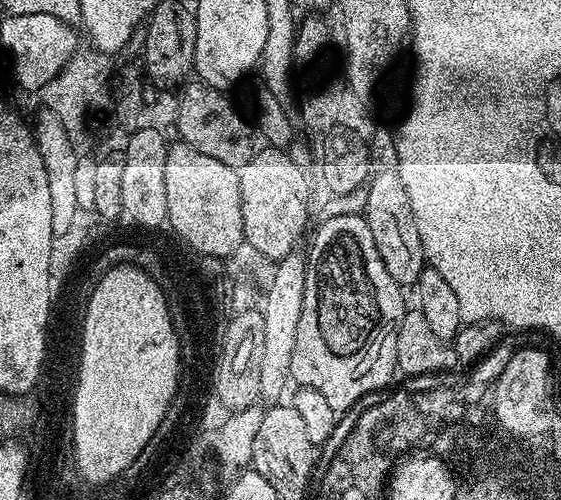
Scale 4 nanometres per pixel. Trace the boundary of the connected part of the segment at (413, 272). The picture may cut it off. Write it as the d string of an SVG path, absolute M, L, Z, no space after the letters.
M393 169L377 174L369 179L364 190L364 195L366 194L364 217L368 228L372 228L372 240L376 240L376 252L380 252L384 268L388 268L388 276L392 276L392 280L396 280L403 288L413 287L420 272L427 269L428 263L424 256L420 232L416 228L414 213L408 202L408 191Z

